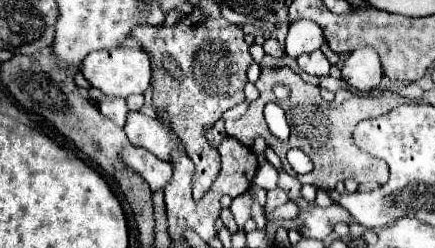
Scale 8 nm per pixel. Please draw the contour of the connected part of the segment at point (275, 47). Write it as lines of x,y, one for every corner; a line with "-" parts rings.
275,38
265,40
263,48
265,48
265,54
269,54
269,56
275,56
275,58
283,58
285,56
285,50
281,48
281,44

